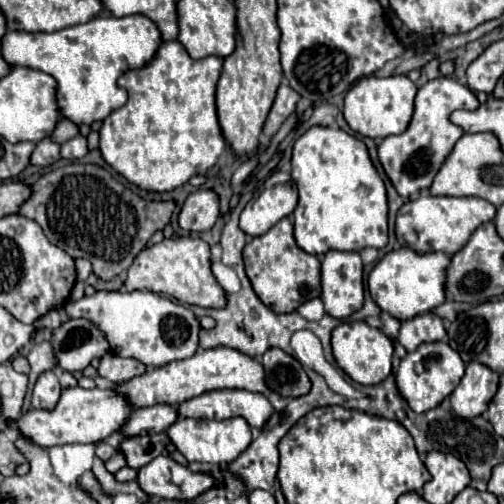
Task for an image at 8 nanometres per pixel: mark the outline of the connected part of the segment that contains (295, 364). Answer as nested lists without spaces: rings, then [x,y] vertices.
[[[269,349],[263,355],[265,383],[271,391],[283,397],[301,397],[311,389],[311,381],[303,369],[303,365],[289,353],[281,349]]]

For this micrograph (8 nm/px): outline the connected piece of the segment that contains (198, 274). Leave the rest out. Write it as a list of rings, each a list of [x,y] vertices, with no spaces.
[[[171,237],[143,249],[127,271],[125,289],[147,289],[175,297],[181,303],[199,307],[221,307],[225,305],[225,291],[211,273],[211,253],[209,245],[199,237]]]

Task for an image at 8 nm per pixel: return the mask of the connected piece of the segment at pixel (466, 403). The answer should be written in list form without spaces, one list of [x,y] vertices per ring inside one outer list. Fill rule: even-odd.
[[[469,363],[461,383],[449,395],[451,407],[459,417],[477,417],[481,415],[499,387],[499,375],[493,373],[487,365]]]

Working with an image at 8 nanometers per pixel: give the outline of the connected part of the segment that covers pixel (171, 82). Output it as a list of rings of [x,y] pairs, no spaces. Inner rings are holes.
[[[165,41],[165,43],[159,45],[155,57],[153,57],[147,65],[143,65],[143,67],[139,67],[139,69],[129,69],[129,71],[125,71],[125,73],[119,77],[117,83],[119,83],[119,87],[127,89],[129,101],[127,101],[121,109],[115,109],[115,111],[103,121],[103,127],[101,127],[101,131],[99,131],[99,133],[101,133],[99,149],[101,149],[101,153],[103,153],[103,159],[105,159],[117,173],[121,173],[127,181],[135,183],[135,185],[141,187],[141,189],[159,191],[159,193],[161,193],[161,191],[173,191],[175,187],[187,183],[193,175],[205,175],[205,171],[211,169],[211,167],[217,163],[219,155],[225,151],[225,139],[223,139],[223,133],[221,133],[221,127],[219,127],[219,121],[217,121],[217,107],[215,107],[215,87],[217,87],[217,81],[219,81],[219,75],[221,75],[221,67],[223,67],[223,59],[221,59],[221,57],[209,55],[209,57],[205,57],[205,59],[197,59],[197,61],[195,61],[195,59],[189,57],[189,53],[185,51],[185,47],[183,47],[179,41]]]

